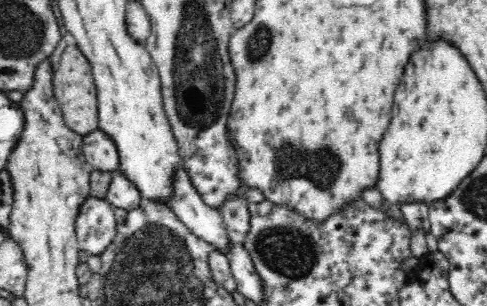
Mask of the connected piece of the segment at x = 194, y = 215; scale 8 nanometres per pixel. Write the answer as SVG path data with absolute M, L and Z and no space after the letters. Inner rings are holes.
M179 164L172 177L173 193L168 206L173 213L199 238L226 252L232 241L227 226L218 210L207 206L189 180L189 174Z

